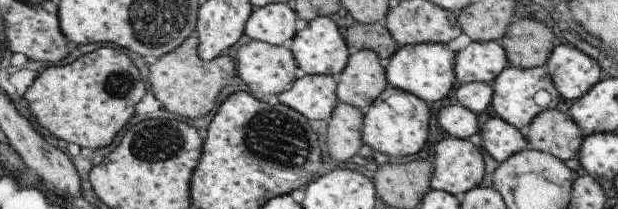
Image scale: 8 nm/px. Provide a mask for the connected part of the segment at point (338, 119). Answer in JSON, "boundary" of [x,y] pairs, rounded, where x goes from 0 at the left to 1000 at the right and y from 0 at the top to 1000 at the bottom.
{"boundary":[[[547,493],[540,517],[528,622],[528,708],[537,766],[560,775],[579,737],[586,679],[591,526],[579,526],[566,498]]]}

